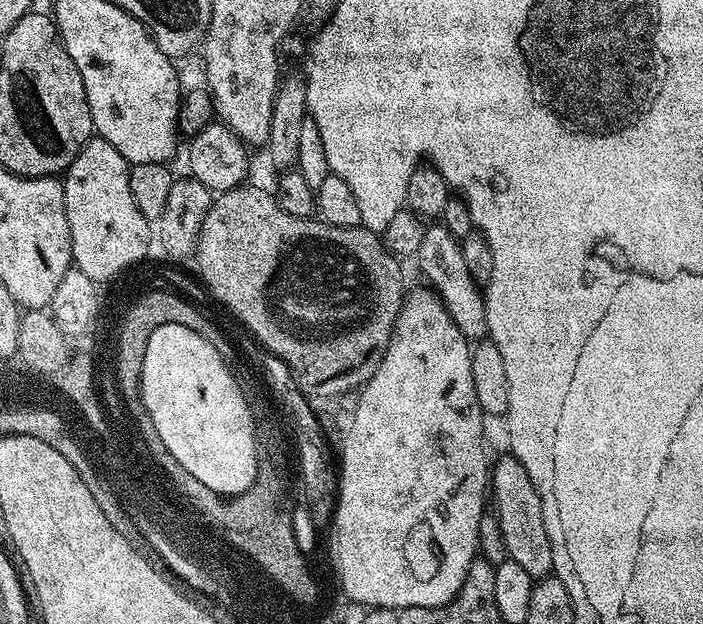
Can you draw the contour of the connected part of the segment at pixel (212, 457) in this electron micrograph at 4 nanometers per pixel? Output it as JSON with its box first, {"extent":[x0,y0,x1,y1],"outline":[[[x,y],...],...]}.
{"extent":[140,323,256,496],"outline":[[[187,323],[158,325],[144,344],[140,390],[145,410],[170,454],[174,454],[174,458],[194,474],[202,486],[210,486],[210,490],[219,496],[242,494],[255,480],[256,429],[240,383],[226,362],[222,362],[218,350],[214,350],[206,338],[190,330]]]}

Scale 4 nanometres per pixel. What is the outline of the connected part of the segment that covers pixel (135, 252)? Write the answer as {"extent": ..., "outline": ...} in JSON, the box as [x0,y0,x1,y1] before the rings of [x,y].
{"extent":[63,138,150,277],"outline":[[[93,138],[84,143],[84,149],[63,173],[64,205],[72,239],[72,259],[75,267],[80,268],[89,277],[108,276],[117,266],[126,265],[128,260],[145,259],[150,221],[141,214],[138,206],[134,206],[134,194],[130,194],[129,167],[128,161],[122,158],[122,154],[118,154],[118,150],[114,150],[114,146],[110,146],[110,142]]]}

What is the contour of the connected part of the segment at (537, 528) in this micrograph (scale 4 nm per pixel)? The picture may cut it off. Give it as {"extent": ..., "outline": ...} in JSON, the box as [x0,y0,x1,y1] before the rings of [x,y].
{"extent":[490,454,552,578],"outline":[[[505,454],[491,461],[490,508],[502,530],[507,559],[518,562],[518,566],[533,578],[549,575],[552,572],[552,547],[546,534],[542,502],[538,490],[534,490],[534,482],[530,482],[530,474],[526,474],[526,466],[522,466],[514,455]]]}

